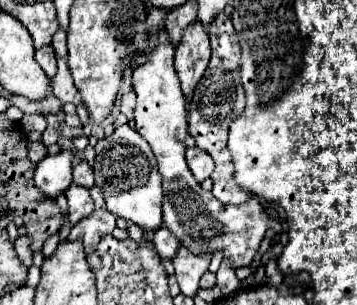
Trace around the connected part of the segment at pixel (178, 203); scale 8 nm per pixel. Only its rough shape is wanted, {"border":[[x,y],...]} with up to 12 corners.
{"border":[[164,26],[134,68],[136,130],[162,174],[164,224],[194,254],[250,266],[282,226],[222,204],[184,160],[186,98]]}

